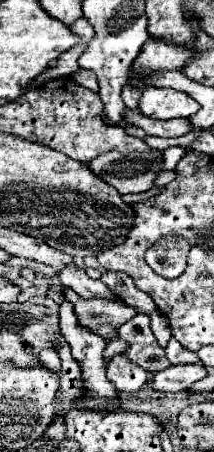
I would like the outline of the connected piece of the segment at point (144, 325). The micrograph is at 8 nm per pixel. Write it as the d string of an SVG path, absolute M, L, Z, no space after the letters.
M136 314L126 326L118 330L118 338L130 342L130 348L124 352L134 364L142 366L148 372L158 372L170 366L164 350L158 346L152 330L150 318L146 314Z

